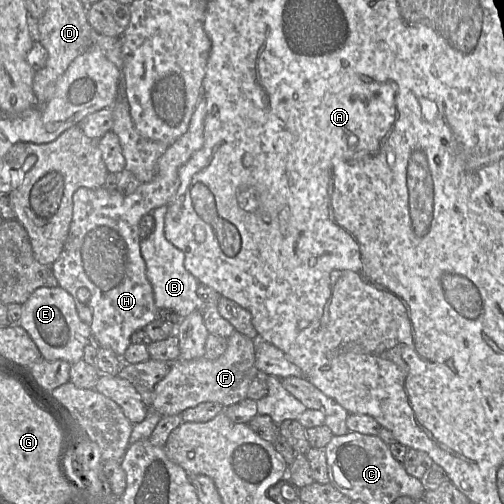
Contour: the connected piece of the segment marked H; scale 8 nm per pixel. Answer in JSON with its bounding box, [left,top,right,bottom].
[52,97,207,358]

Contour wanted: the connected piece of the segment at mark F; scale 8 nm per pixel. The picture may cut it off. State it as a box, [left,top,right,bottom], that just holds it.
[152,329,261,416]

